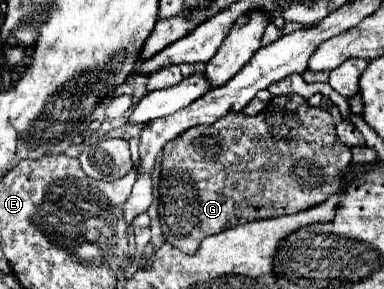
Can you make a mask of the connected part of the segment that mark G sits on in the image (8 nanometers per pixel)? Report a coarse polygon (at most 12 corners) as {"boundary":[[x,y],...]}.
{"boundary":[[279,97],[163,149],[165,241],[315,207],[351,149]]}

